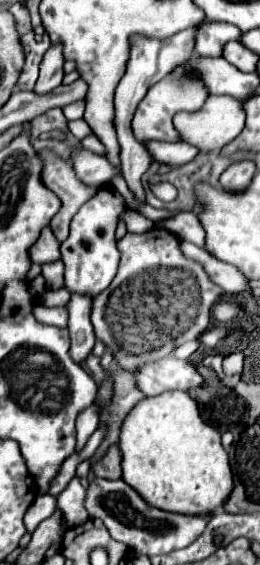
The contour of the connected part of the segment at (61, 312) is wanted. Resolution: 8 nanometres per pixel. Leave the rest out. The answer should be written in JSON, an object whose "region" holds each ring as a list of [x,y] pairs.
{"region":[[[37,303],[37,307],[33,307],[33,317],[43,321],[43,323],[49,323],[49,325],[55,325],[59,329],[65,329],[67,327],[67,311],[65,307],[57,307],[57,309],[47,309],[47,307],[41,307]]]}

